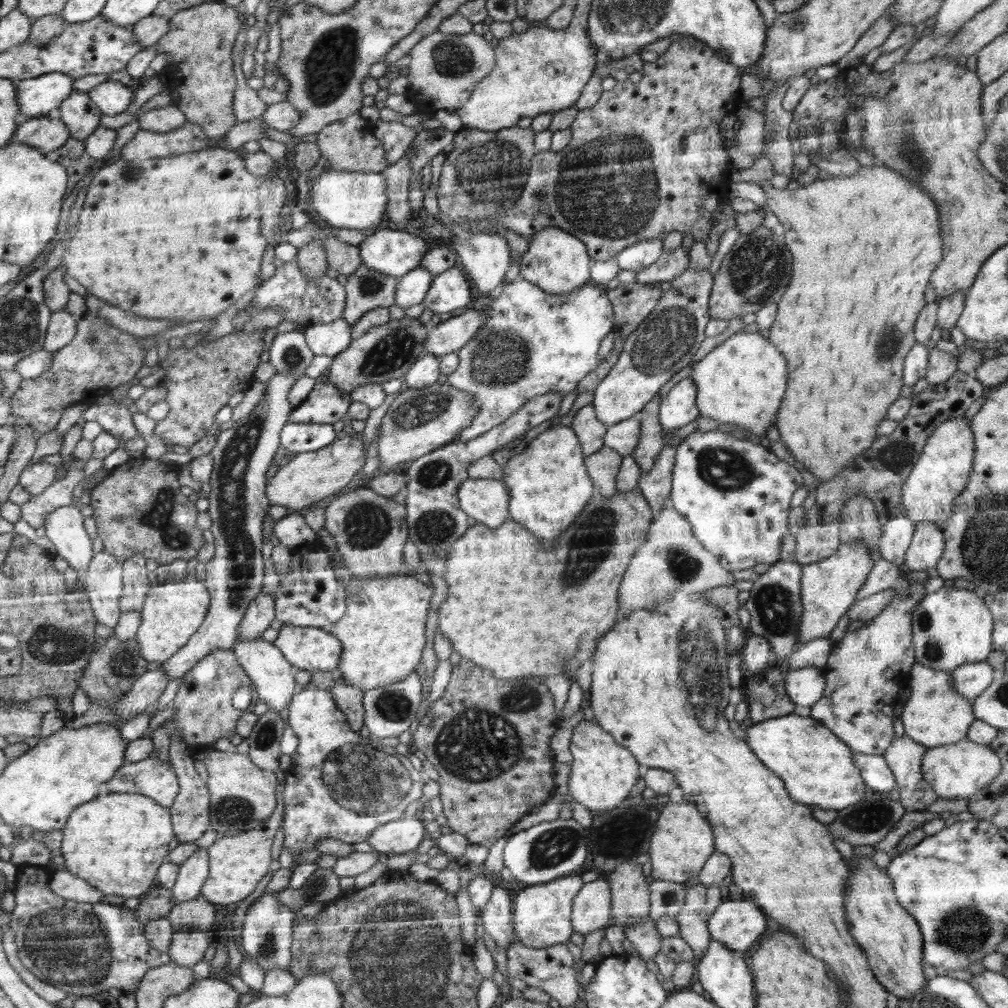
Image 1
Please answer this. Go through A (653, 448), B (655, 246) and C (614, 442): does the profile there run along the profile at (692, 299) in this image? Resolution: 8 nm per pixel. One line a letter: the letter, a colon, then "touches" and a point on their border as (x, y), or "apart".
A: touches (644, 407)
B: apart
C: touches (622, 420)

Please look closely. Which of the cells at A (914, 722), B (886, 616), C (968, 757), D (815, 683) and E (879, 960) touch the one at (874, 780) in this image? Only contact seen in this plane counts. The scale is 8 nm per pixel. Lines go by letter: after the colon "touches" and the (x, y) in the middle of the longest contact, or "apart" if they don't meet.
A: apart
B: touches (867, 753)
C: apart
D: apart
E: apart

